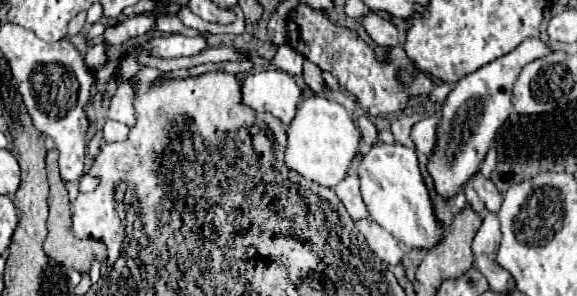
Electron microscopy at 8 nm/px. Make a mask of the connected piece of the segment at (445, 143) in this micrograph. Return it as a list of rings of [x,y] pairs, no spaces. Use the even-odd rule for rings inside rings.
[[[529,38],[519,48],[509,52],[507,56],[501,56],[499,60],[493,60],[491,64],[479,68],[477,72],[461,78],[451,94],[447,96],[441,112],[441,124],[437,132],[437,146],[429,160],[429,174],[435,180],[435,190],[441,196],[453,198],[463,184],[469,182],[469,178],[477,172],[481,160],[485,158],[497,130],[507,120],[511,110],[511,90],[513,84],[521,72],[521,68],[537,58],[543,58],[551,50],[545,46],[543,40]]]

